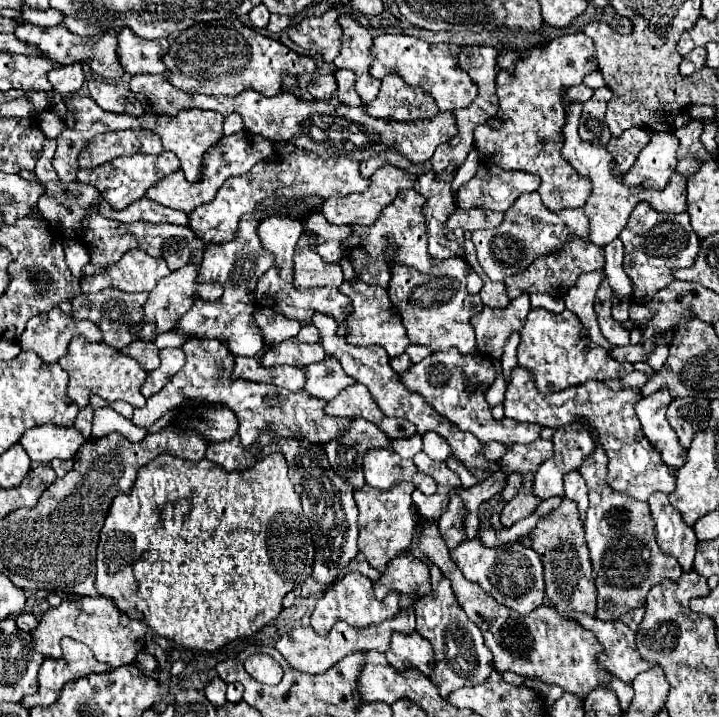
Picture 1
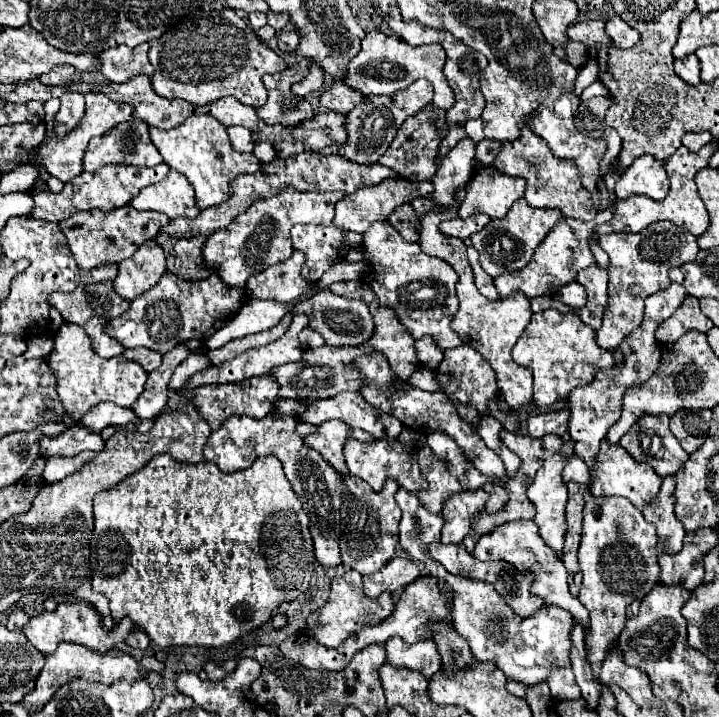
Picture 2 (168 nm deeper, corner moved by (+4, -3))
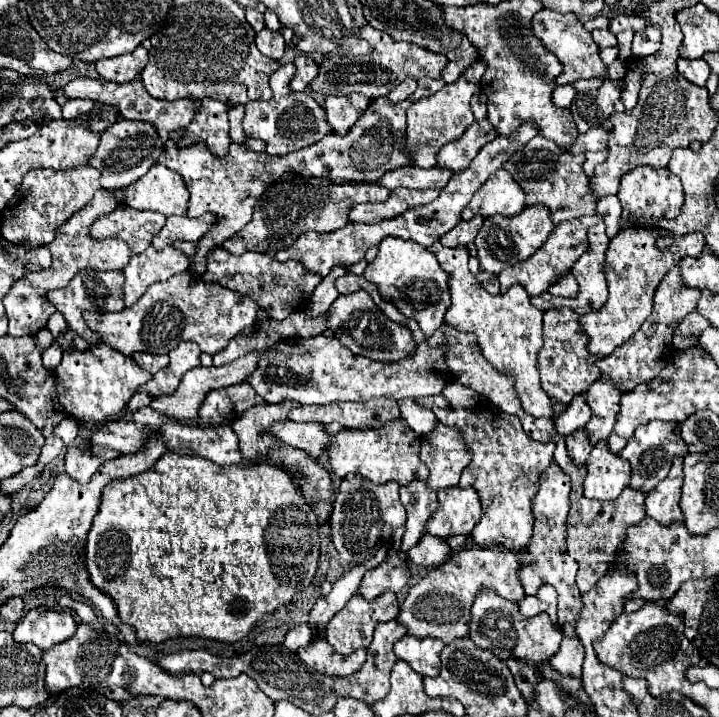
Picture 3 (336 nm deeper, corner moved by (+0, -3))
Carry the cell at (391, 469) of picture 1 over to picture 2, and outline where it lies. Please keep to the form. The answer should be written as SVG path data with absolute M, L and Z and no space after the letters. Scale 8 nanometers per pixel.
M348 438L344 444L344 460L346 460L350 474L368 482L376 492L384 486L384 482L388 478L394 478L400 486L404 486L410 492L420 492L428 486L424 476L420 474L418 462L416 462L416 448L410 444L402 444L398 438L394 438L394 440L370 440L370 442L360 442L360 440Z

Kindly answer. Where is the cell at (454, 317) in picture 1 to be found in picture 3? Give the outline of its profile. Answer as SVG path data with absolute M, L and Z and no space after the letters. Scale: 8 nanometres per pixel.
M388 236L380 242L378 254L368 264L364 278L376 284L380 296L392 302L404 316L416 318L426 338L430 338L442 326L444 314L450 308L450 288L448 288L450 274L446 274L440 268L438 260L432 256L428 248L422 248L412 240Z

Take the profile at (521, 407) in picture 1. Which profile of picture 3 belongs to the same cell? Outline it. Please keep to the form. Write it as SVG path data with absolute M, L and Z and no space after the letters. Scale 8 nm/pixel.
M598 442L586 460L588 476L584 494L594 500L616 500L630 486L632 468L618 454L608 450L606 442Z

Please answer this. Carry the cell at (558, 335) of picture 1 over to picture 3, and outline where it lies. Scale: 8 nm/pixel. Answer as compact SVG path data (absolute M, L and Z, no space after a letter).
M552 308L544 312L544 346L538 352L538 372L544 392L562 404L570 404L570 400L586 388L594 380L598 380L600 372L594 364L594 356L588 352L588 334L582 330L580 316L570 308Z

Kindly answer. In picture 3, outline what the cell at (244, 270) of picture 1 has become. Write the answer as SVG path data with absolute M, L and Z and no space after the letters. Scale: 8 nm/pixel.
M284 178L272 184L256 204L262 208L254 210L252 220L238 232L238 236L228 238L222 248L230 254L244 254L248 250L262 252L274 256L278 250L294 244L300 230L316 230L316 232L334 232L348 224L348 210L360 202L382 202L386 200L390 190L374 184L334 184L322 178Z

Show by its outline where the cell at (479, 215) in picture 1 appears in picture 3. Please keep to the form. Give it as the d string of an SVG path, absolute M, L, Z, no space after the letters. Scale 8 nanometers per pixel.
M474 216L470 222L460 220L450 232L446 232L440 238L440 242L446 244L446 246L450 246L450 248L454 248L454 246L468 246L470 242L474 242L478 230L482 228L482 222L484 222L482 216Z

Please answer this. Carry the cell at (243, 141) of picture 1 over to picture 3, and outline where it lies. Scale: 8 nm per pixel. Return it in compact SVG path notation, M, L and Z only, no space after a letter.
M156 164L154 168L150 168L150 172L146 176L142 176L140 180L136 180L134 184L130 184L126 188L126 204L138 210L152 210L152 212L160 212L164 216L186 216L188 210L188 198L190 198L190 190L186 186L186 182L182 180L182 176L178 176L178 172L172 172L170 168L166 168L164 164Z

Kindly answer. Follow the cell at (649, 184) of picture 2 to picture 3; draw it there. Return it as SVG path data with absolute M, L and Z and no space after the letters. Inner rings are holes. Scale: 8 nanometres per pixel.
M636 166L622 176L618 200L624 208L620 226L652 226L654 220L674 218L682 206L682 184L680 178L674 176L668 168L652 168L652 166ZM634 216L634 224L628 224L628 218Z

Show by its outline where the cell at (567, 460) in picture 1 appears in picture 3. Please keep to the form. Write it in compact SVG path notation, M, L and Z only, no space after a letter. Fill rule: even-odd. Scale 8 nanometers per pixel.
M555 461L552 463L542 473L538 494L532 498L534 534L528 542L530 556L520 558L522 564L520 572L522 572L522 586L526 594L536 594L538 588L544 584L556 588L560 628L564 636L576 636L576 622L578 622L578 614L582 612L582 594L576 586L578 564L566 552L566 518L570 510L571 479L569 475L565 477L565 473ZM553 462L557 465L555 469L551 467Z

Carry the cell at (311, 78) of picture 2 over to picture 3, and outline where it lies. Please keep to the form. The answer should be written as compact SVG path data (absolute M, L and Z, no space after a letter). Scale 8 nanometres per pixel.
M296 56L294 64L296 64L296 76L290 82L290 88L294 92L302 92L318 76L318 64L310 56Z

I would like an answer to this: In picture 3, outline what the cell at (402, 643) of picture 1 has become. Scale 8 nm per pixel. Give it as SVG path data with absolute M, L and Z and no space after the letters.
M404 636L394 644L394 654L406 660L422 676L438 676L442 648L444 644L434 638L418 640L414 636Z

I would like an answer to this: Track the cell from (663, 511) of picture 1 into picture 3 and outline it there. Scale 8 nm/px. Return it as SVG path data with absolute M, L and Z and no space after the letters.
M674 458L670 474L646 496L646 514L662 526L670 526L674 522L684 524L684 512L680 510L682 478L682 458Z

